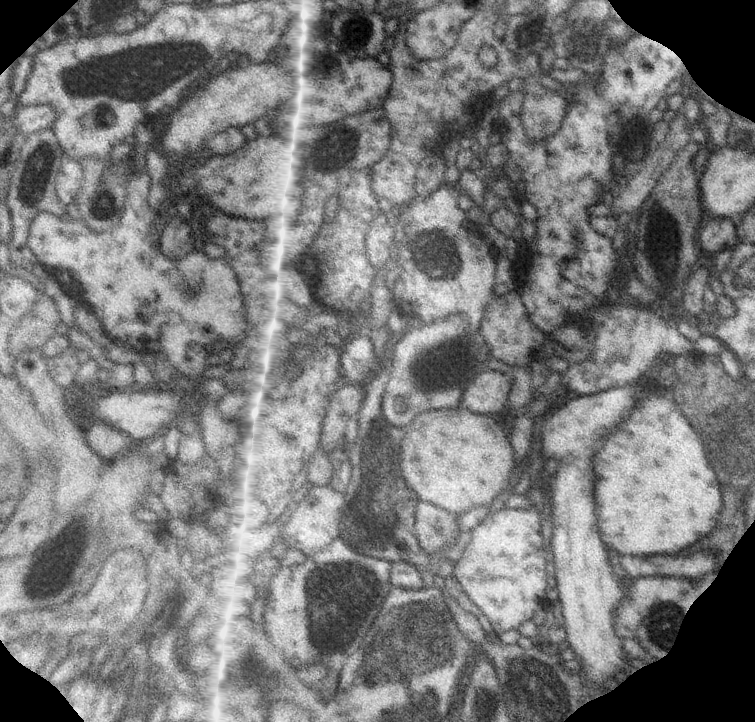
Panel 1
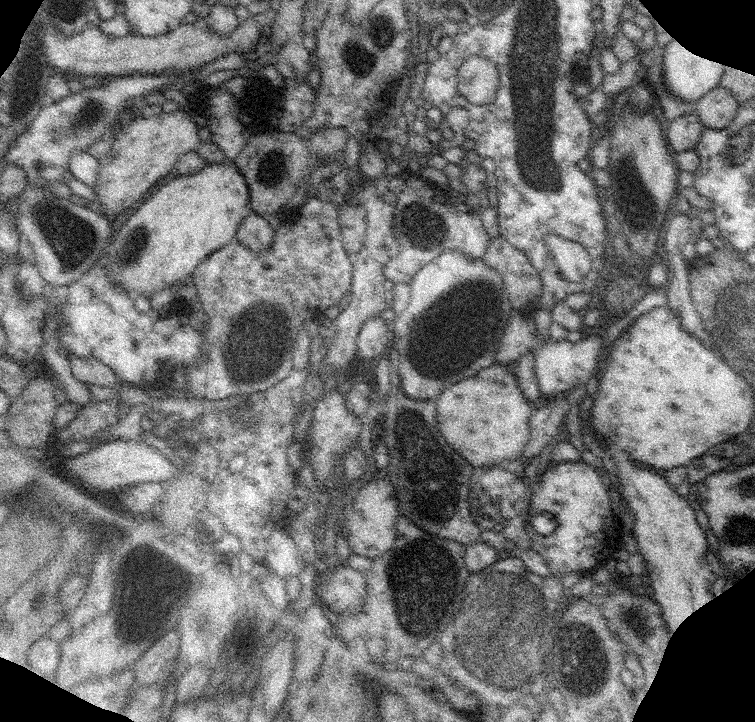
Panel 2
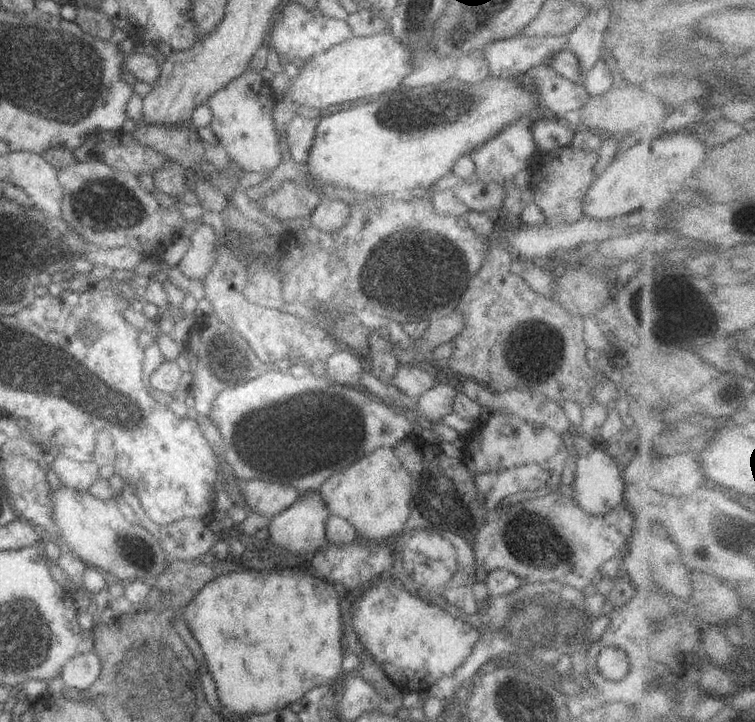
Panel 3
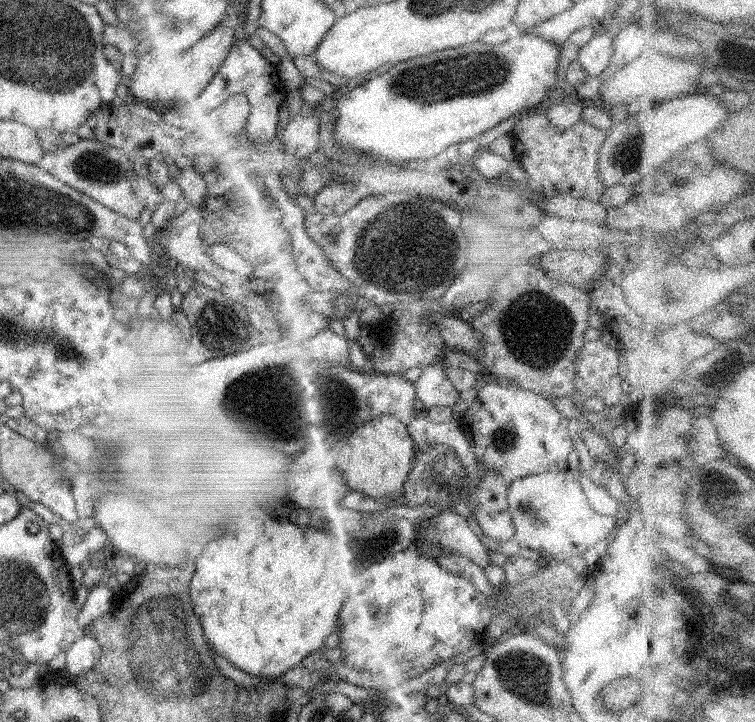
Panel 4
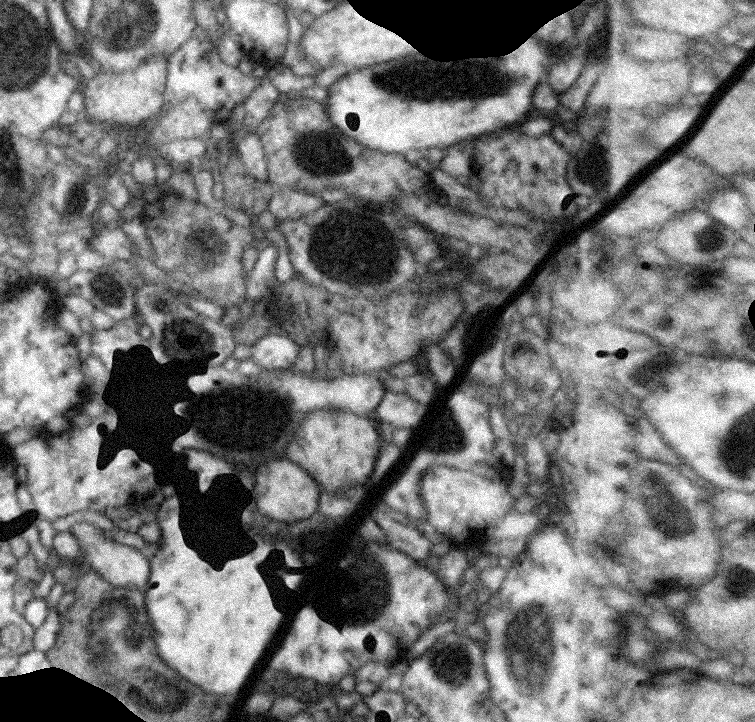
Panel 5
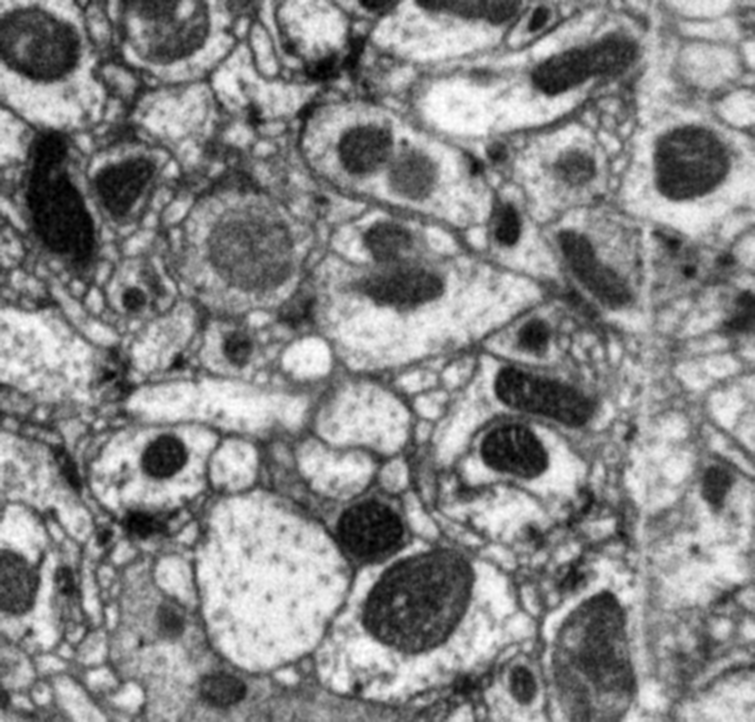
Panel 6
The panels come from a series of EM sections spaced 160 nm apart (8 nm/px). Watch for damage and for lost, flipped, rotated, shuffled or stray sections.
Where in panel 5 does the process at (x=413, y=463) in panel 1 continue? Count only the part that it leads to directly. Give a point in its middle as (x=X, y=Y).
(x=337, y=448)

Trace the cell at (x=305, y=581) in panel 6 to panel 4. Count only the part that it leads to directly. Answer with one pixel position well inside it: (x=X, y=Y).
(x=267, y=594)

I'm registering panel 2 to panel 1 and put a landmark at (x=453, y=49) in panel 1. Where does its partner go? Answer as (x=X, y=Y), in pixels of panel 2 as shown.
(x=374, y=31)

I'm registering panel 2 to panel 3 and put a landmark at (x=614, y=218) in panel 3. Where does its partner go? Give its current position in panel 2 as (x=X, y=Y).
(x=110, y=477)

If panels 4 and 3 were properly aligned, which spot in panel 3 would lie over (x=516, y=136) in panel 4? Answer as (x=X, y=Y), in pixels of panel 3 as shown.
(x=517, y=158)

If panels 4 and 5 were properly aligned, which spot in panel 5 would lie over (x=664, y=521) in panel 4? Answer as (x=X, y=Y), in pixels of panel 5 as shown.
(x=598, y=522)

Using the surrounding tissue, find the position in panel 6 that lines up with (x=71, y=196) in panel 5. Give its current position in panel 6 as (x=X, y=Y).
(x=119, y=199)

